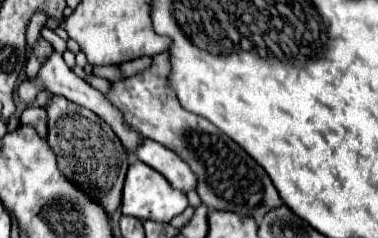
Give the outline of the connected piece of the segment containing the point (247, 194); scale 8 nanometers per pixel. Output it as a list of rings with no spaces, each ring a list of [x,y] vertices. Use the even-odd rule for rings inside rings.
[[[166,51],[154,57],[150,69],[124,81],[116,81],[106,97],[126,111],[124,119],[132,127],[136,127],[144,137],[172,149],[192,167],[192,171],[198,175],[198,195],[208,209],[232,211],[242,217],[254,217],[256,221],[260,221],[260,217],[264,217],[268,209],[280,207],[282,199],[276,187],[272,185],[268,173],[228,135],[224,135],[222,131],[218,135],[216,125],[212,125],[200,115],[186,111],[168,85],[168,73],[170,53]],[[120,91],[124,91],[130,101],[122,101],[118,95]]]

